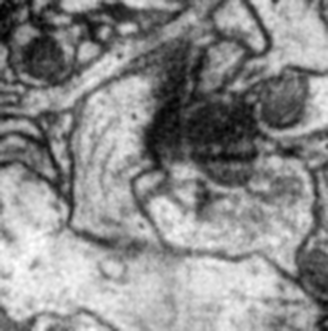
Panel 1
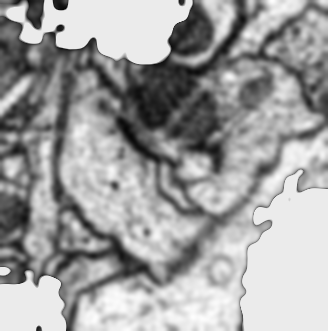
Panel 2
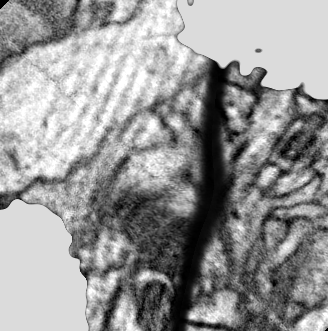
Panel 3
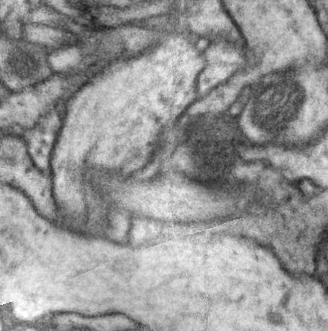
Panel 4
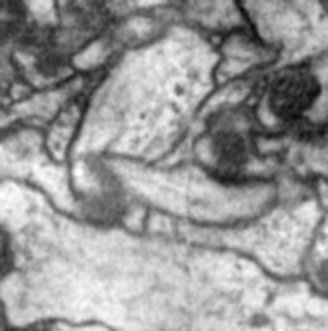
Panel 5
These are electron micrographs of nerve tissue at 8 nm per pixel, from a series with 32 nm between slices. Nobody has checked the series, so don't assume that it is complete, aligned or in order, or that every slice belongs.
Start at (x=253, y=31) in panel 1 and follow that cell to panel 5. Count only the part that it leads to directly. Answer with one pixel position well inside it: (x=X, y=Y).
(x=217, y=10)

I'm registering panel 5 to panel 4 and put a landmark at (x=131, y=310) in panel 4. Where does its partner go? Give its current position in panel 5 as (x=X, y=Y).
(x=111, y=320)

